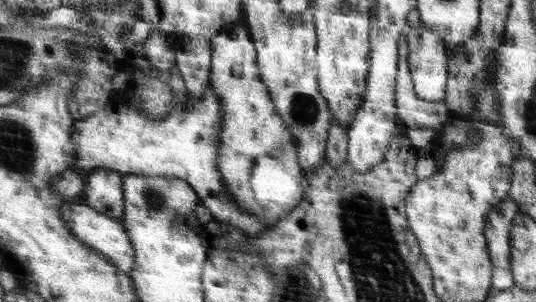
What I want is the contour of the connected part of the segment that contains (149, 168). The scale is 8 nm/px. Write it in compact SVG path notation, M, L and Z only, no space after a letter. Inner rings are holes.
M212 85L204 88L202 98L198 102L190 102L187 98L182 104L182 101L174 100L170 102L170 110L166 114L166 118L162 120L152 120L144 114L142 104L136 101L134 105L128 105L128 111L138 111L138 113L124 113L124 107L118 109L106 109L105 107L98 113L86 117L86 119L74 121L74 132L70 135L74 146L76 146L76 159L71 169L82 171L94 171L96 168L108 168L118 170L121 174L146 174L157 176L177 177L182 181L189 181L190 185L198 192L198 197L202 205L210 211L215 220L224 222L225 224L234 225L248 235L260 235L262 231L275 227L276 223L264 222L262 218L256 218L254 214L238 208L238 204L232 200L232 196L228 194L224 180L222 180L222 173L218 168L218 151L220 151L220 133L222 133L222 98L220 94L212 90Z

